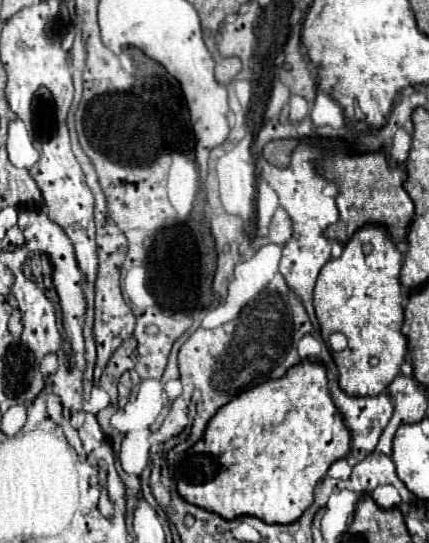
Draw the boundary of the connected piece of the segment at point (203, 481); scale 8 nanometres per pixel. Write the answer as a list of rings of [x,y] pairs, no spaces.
[[[303,360],[293,366],[293,370],[287,370],[283,378],[267,380],[265,384],[243,392],[217,410],[201,440],[195,442],[177,464],[175,482],[179,496],[189,504],[219,514],[225,520],[255,516],[267,524],[297,522],[297,518],[311,506],[313,490],[329,466],[349,454],[351,436],[339,412],[335,412],[337,408],[329,394],[325,366],[309,360]]]

